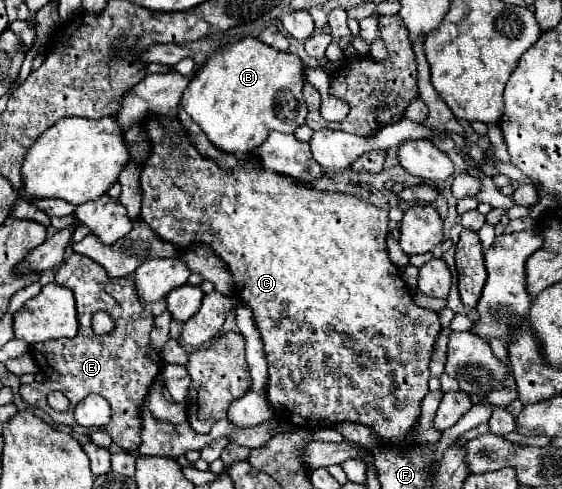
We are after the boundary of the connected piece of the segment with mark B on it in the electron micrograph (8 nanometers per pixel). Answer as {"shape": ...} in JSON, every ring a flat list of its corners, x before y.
{"shape":[[246,36,210,52,186,86,182,106,214,146,232,154,250,154,256,146,266,142,272,130,292,134,304,124,304,80,304,62,300,56,280,52]]}

